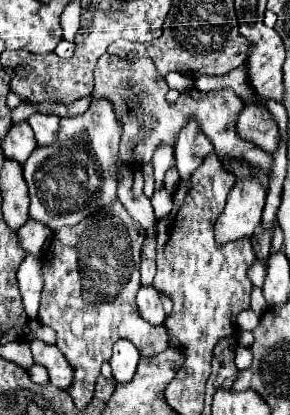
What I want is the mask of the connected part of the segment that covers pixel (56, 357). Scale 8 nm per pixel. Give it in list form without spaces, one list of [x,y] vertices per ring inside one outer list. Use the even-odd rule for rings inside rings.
[[[31,339],[31,353],[33,353],[33,361],[47,369],[51,385],[59,389],[67,389],[71,385],[73,379],[71,365],[55,345],[47,345],[39,339]]]

